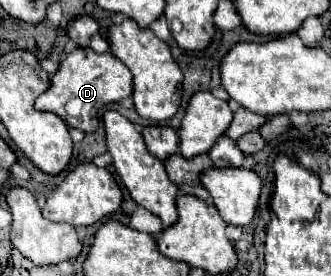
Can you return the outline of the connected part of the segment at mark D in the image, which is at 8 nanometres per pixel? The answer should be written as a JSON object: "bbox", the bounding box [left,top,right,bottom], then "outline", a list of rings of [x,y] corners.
{"bbox":[36,47,132,133],"outline":[[[80,47],[68,53],[68,57],[60,63],[58,73],[50,81],[50,89],[36,99],[36,109],[56,113],[70,123],[70,127],[84,133],[94,133],[98,129],[100,111],[108,103],[118,103],[132,95],[132,73],[124,67],[124,63],[112,53],[100,55],[90,47]]]}

